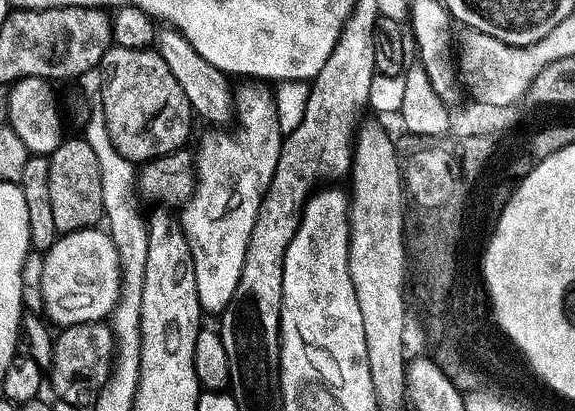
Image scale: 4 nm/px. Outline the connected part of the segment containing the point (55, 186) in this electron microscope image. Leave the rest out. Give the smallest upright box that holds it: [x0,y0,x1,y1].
[50,138,105,236]

